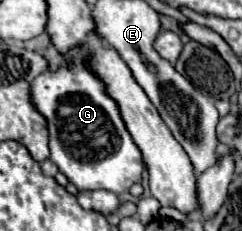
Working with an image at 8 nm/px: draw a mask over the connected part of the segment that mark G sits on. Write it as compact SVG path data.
M80 56L70 60L70 68L60 68L56 72L46 70L32 82L32 102L48 120L50 130L50 160L58 166L58 170L78 188L78 190L110 190L114 194L128 192L134 182L140 182L144 162L138 146L132 142L118 106L104 92L104 84L88 70L88 56Z

